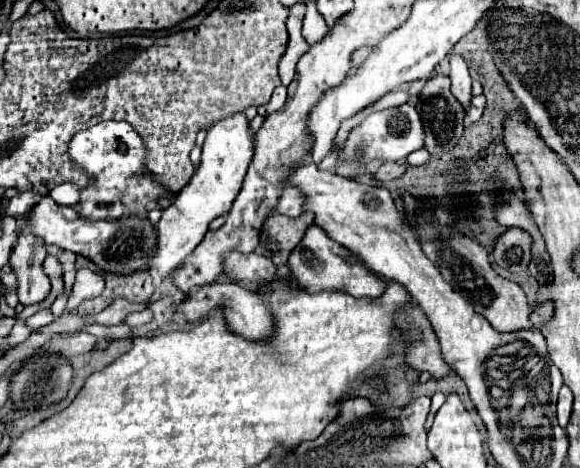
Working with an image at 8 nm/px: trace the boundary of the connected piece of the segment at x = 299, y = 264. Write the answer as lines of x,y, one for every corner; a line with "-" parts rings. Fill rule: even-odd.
310,225
306,229
306,235
302,237
302,243
298,243
298,247
292,251
288,259
288,267
296,283
302,287
308,287
310,291
322,291
322,289
334,291
340,287
342,291
348,291
352,297
358,297
358,299
382,295
384,283
368,269
364,271
362,265
350,263
350,259
352,259
352,253
348,249
344,249
334,239
330,239
326,231
322,231
318,225

